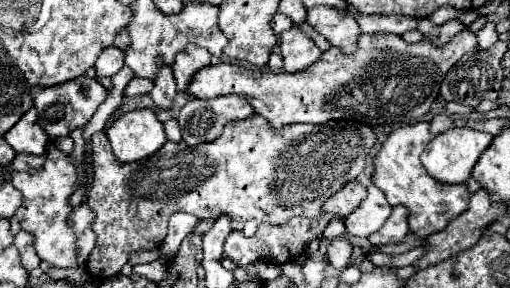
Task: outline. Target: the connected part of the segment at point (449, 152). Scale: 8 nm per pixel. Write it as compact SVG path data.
M466 126L464 128L450 128L450 130L446 130L446 132L442 132L430 140L426 150L422 152L422 164L432 174L432 178L436 178L438 182L464 184L470 178L474 164L478 162L478 158L482 156L482 152L490 144L492 144L492 136L486 132L472 130Z

